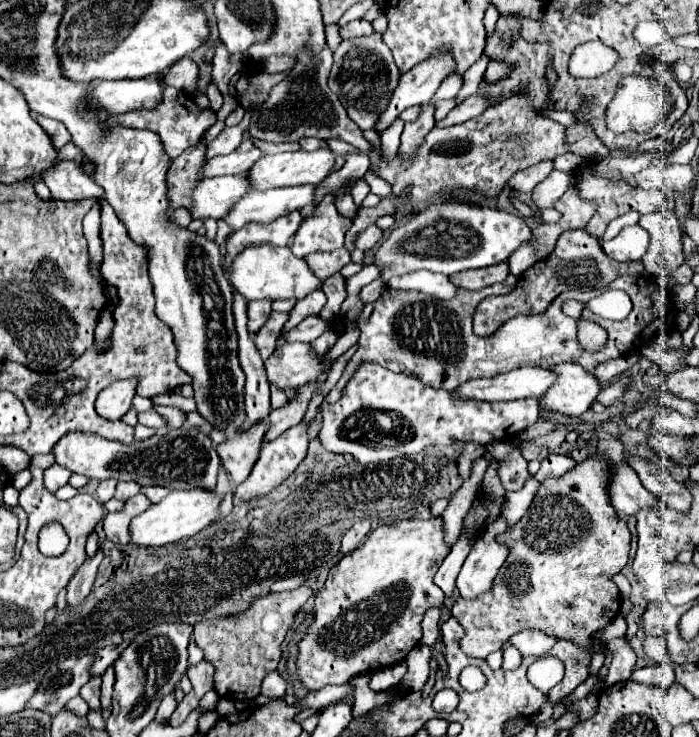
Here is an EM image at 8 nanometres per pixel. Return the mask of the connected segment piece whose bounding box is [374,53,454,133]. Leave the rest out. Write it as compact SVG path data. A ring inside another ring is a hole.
M438 53L438 57L428 57L428 61L416 65L416 69L400 75L400 83L388 103L388 107L380 113L374 131L382 133L388 129L400 113L412 105L426 105L434 97L440 83L454 69L454 61L448 55Z

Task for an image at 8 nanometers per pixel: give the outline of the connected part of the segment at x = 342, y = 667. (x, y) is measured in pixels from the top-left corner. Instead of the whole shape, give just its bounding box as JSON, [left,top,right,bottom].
[298,517,450,689]

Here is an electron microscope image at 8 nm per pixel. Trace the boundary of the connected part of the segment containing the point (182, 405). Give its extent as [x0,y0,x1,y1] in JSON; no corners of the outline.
[152,393,196,411]

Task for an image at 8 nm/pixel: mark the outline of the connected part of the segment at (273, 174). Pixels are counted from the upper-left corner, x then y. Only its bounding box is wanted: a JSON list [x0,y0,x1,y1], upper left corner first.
[246,149,334,191]

